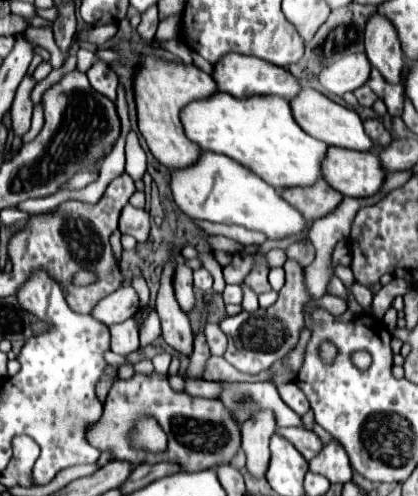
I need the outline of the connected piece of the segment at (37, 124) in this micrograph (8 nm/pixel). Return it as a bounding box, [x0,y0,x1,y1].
[23,104,43,142]

